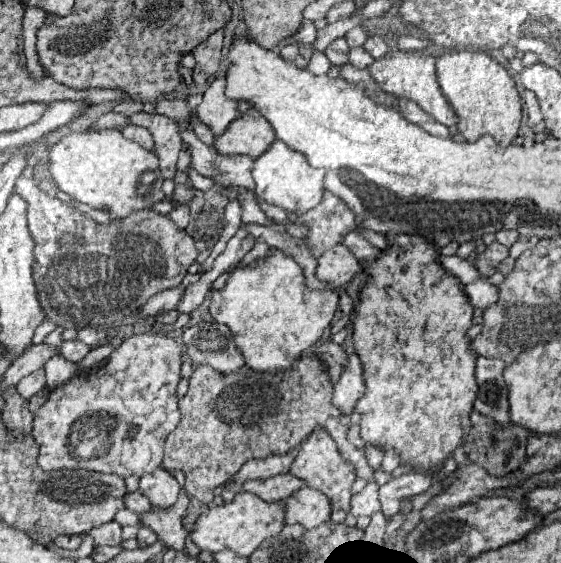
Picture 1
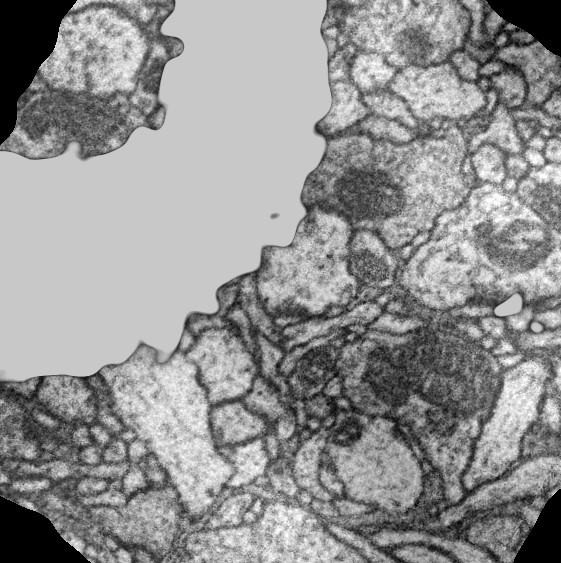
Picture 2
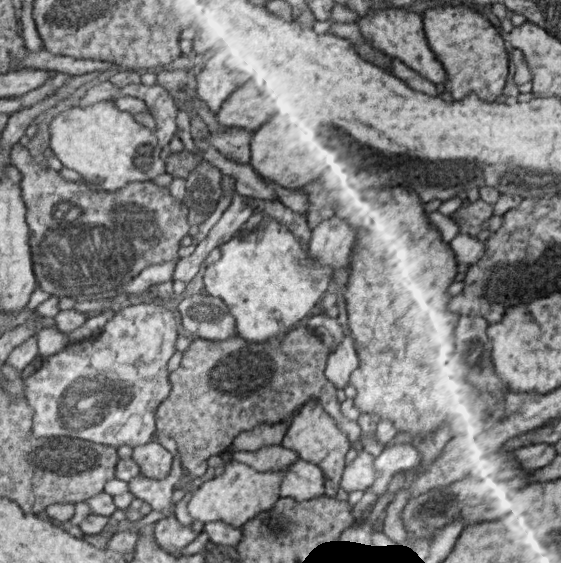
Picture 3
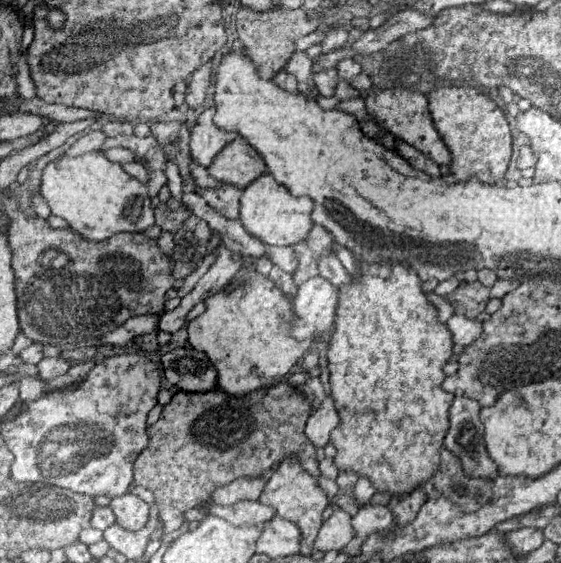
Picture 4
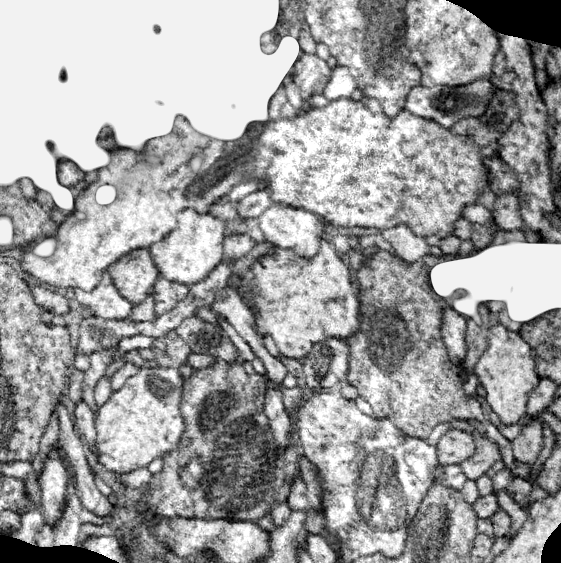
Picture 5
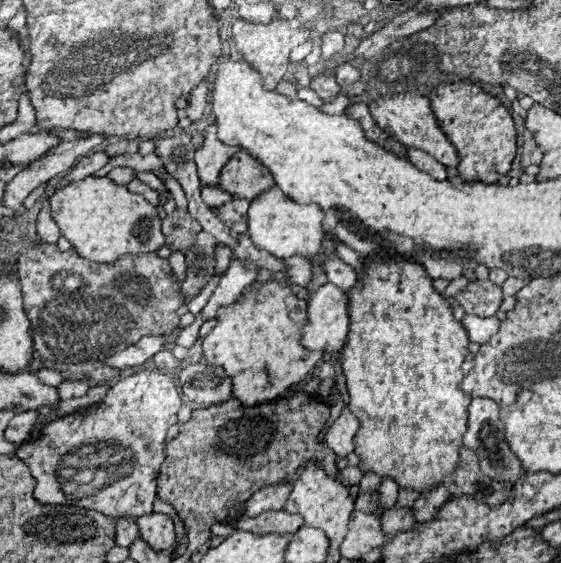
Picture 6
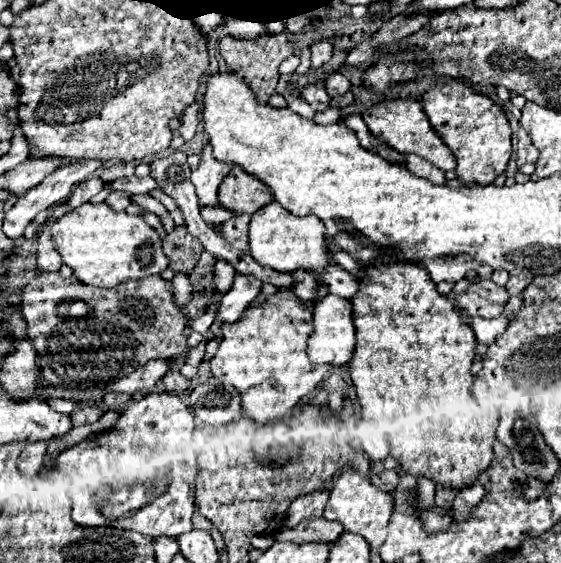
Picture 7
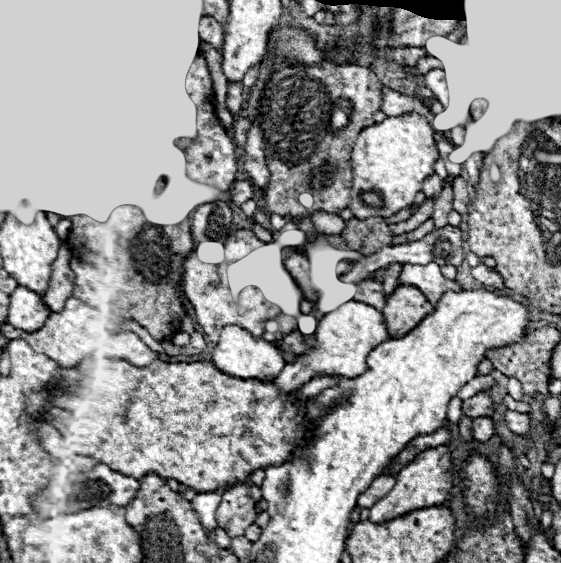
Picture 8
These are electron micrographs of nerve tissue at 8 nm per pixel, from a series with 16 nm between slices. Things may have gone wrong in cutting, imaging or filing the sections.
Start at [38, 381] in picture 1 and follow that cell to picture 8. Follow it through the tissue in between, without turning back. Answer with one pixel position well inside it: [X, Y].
[208, 30]

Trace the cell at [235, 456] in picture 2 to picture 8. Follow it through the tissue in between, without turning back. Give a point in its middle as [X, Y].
[432, 285]

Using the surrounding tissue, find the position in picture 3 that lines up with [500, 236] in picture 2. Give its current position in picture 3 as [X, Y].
[107, 402]

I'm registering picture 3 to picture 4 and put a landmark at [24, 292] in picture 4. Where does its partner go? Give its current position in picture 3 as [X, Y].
[39, 246]

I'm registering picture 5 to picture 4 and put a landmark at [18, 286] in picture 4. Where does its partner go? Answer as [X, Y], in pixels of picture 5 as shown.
[211, 514]

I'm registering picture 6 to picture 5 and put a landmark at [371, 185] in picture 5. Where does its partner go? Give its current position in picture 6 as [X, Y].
[389, 384]

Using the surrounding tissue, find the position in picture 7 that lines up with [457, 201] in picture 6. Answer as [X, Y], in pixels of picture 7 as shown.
[456, 204]

